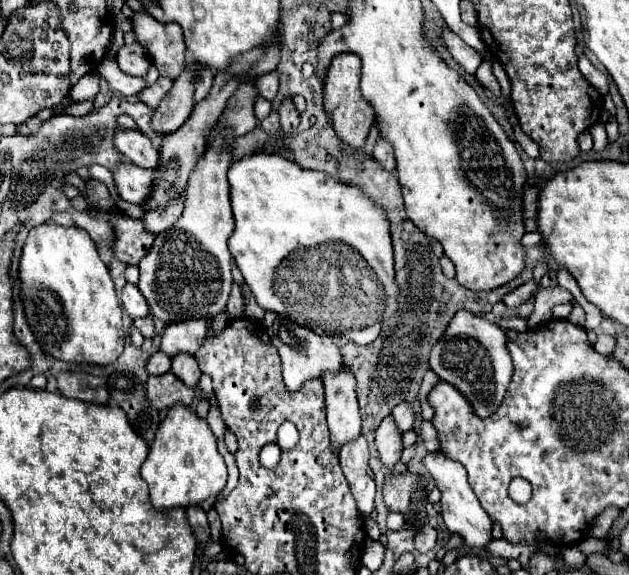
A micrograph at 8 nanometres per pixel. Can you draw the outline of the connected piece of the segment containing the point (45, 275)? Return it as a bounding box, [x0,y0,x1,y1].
[21,223,125,365]

